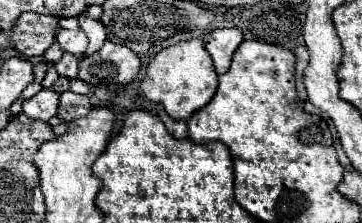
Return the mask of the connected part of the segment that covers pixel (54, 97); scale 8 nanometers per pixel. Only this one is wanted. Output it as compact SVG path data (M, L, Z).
M41 89L37 95L23 101L23 113L29 115L29 119L41 119L49 121L59 107L59 95L51 89Z

